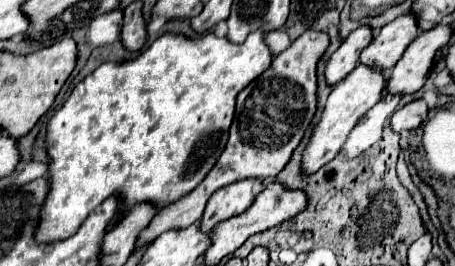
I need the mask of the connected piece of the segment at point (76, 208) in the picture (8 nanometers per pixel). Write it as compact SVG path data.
M212 31L190 39L182 33L164 33L138 57L116 63L102 63L94 73L80 81L62 109L48 123L48 155L52 189L44 203L38 241L58 241L80 229L84 219L112 193L124 199L126 211L140 201L152 201L160 207L190 193L214 167L228 141L228 129L234 119L236 95L262 75L274 55L264 41L266 31L248 33L244 43L232 43L228 37L216 37Z

